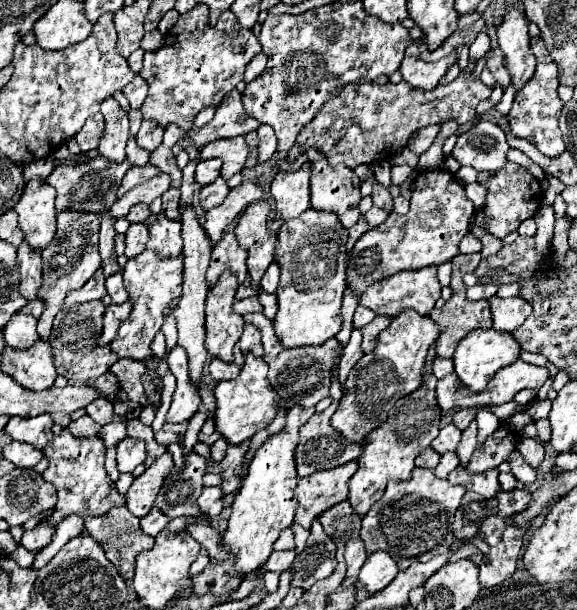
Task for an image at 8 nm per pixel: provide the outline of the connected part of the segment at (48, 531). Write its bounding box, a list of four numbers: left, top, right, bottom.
[22,521,54,551]

